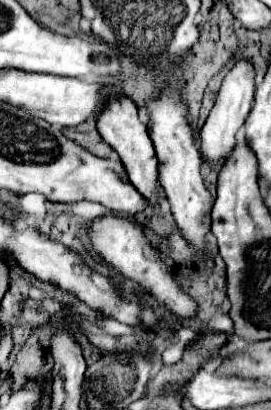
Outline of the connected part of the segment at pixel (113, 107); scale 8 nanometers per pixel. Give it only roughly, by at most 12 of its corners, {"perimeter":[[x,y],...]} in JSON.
{"perimeter":[[127,96],[107,98],[101,138],[119,154],[131,184],[157,198],[157,158]]}

